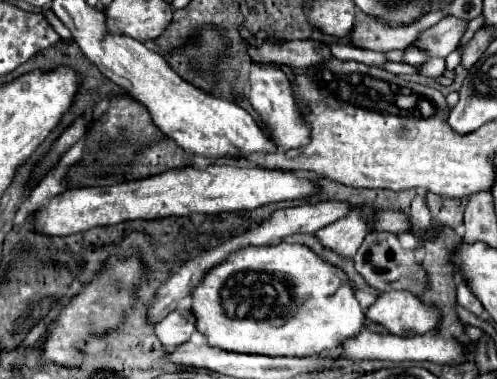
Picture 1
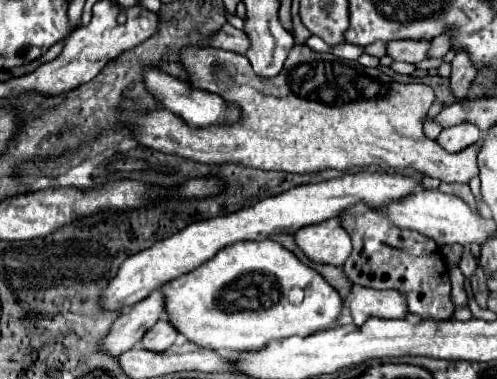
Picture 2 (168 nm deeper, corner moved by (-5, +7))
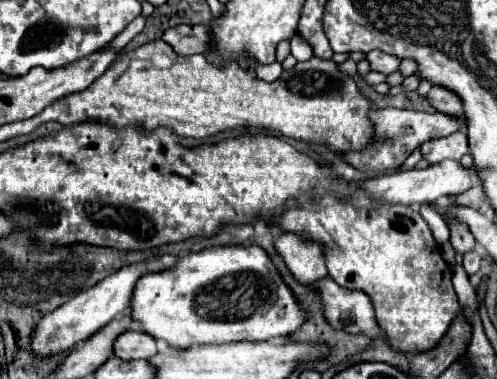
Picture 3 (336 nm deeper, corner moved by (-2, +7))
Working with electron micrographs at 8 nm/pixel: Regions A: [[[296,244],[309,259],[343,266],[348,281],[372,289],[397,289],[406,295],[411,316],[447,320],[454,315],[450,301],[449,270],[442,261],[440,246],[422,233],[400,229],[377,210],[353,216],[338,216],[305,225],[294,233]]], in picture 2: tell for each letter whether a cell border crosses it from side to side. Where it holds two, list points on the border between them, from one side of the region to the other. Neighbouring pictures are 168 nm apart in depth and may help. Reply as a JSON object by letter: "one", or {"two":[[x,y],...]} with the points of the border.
{"A":{"two":[[340,216],[341,226],[349,234],[351,241],[351,252],[343,265]]}}

